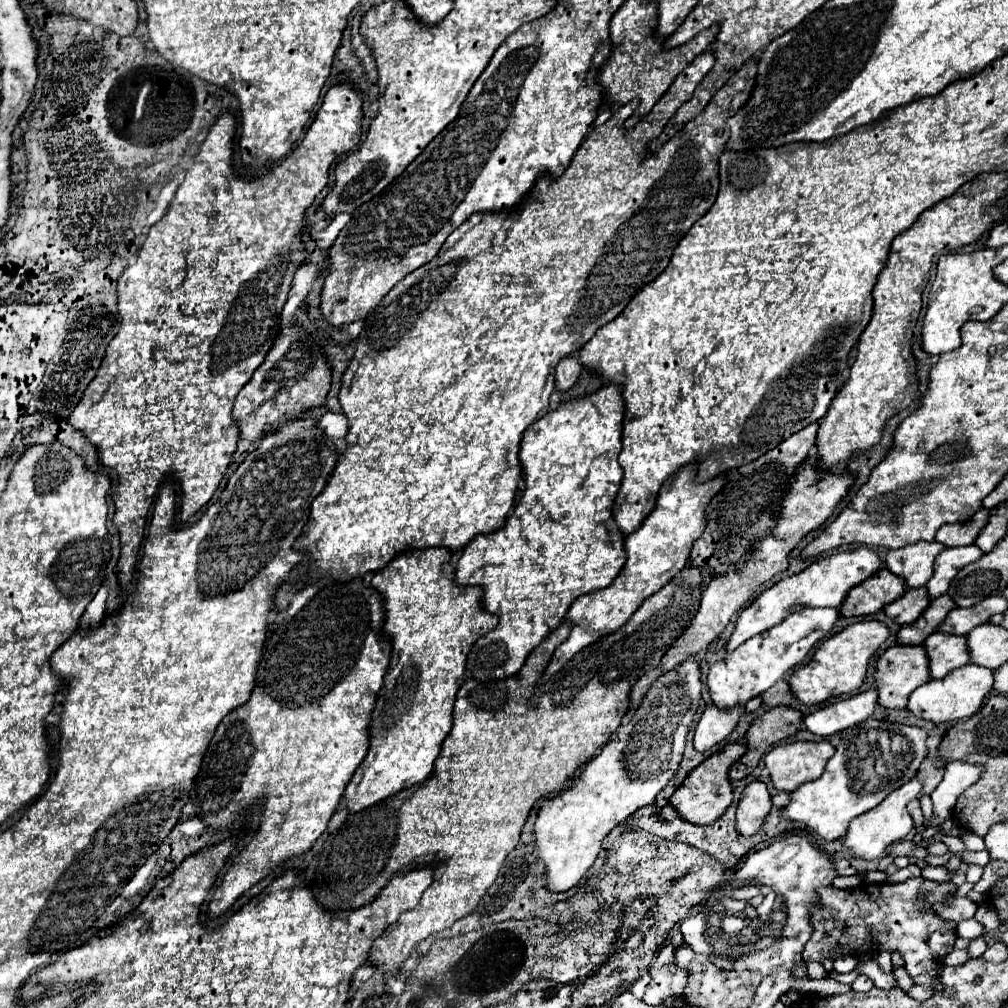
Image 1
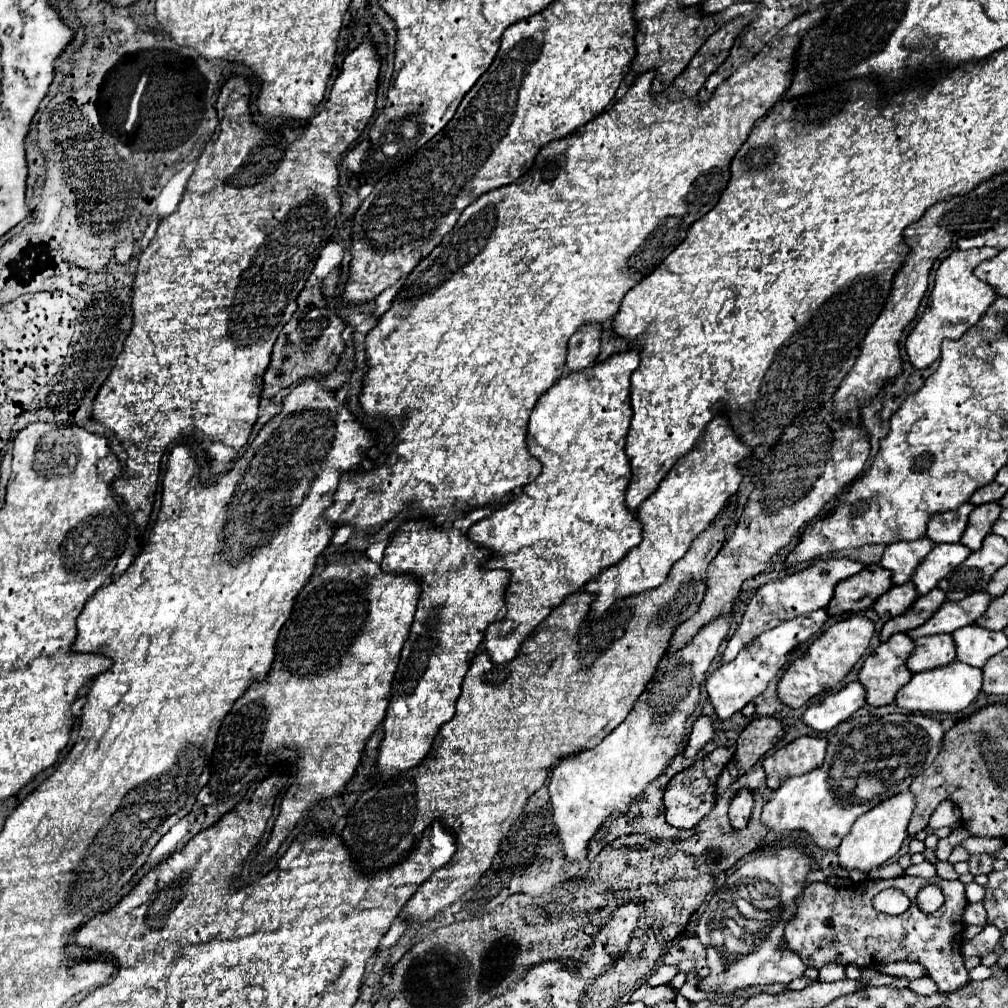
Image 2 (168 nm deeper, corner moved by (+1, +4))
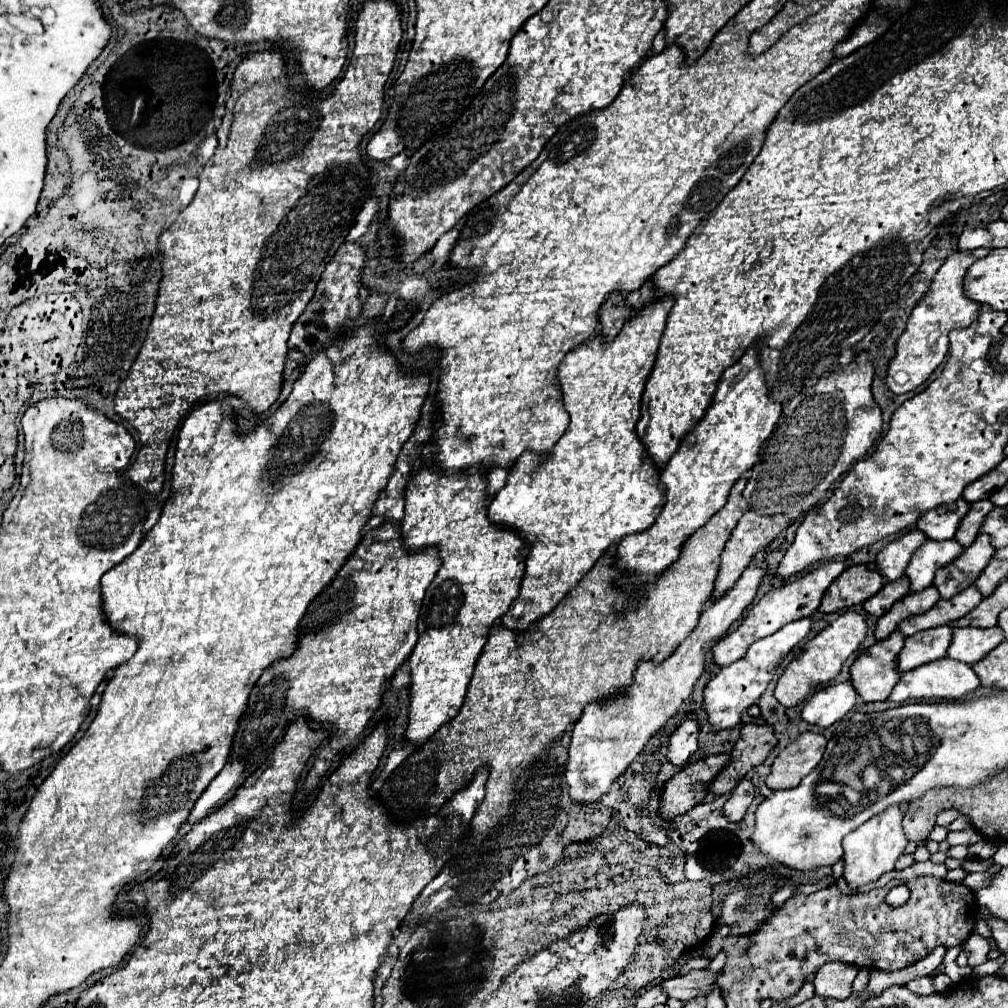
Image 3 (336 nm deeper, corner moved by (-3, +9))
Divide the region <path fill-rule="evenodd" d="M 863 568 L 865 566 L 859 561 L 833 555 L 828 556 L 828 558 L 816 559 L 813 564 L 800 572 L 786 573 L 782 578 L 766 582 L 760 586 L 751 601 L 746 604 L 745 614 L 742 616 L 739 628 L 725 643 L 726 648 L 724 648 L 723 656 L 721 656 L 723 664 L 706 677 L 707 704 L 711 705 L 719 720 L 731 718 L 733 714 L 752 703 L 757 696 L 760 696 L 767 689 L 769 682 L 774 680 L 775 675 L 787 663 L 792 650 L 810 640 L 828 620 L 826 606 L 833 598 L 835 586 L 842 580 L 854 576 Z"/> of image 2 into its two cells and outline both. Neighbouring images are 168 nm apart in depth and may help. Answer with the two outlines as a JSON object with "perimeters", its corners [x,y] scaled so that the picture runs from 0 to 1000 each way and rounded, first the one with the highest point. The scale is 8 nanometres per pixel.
{"perimeters":[[[[826,551],[821,552],[821,554],[810,555],[807,560],[794,567],[789,569],[780,568],[774,574],[760,577],[757,581],[754,581],[745,596],[740,599],[739,609],[736,611],[733,623],[719,638],[720,643],[718,643],[717,651],[715,651],[715,657],[717,659],[726,657],[738,641],[742,641],[746,635],[749,635],[760,625],[765,625],[765,623],[771,622],[777,617],[808,607],[808,605],[819,604],[820,599],[826,593],[828,581],[835,575],[847,571],[856,563],[858,562],[852,557]]],[[[819,604],[808,605],[801,609],[791,611],[771,622],[760,625],[753,632],[746,635],[742,641],[738,641],[726,657],[716,659],[709,667],[700,672],[700,685],[702,688],[701,698],[708,703],[713,714],[721,714],[727,708],[733,706],[746,697],[761,684],[763,677],[781,658],[784,648],[791,641],[799,639],[821,615]]]]}

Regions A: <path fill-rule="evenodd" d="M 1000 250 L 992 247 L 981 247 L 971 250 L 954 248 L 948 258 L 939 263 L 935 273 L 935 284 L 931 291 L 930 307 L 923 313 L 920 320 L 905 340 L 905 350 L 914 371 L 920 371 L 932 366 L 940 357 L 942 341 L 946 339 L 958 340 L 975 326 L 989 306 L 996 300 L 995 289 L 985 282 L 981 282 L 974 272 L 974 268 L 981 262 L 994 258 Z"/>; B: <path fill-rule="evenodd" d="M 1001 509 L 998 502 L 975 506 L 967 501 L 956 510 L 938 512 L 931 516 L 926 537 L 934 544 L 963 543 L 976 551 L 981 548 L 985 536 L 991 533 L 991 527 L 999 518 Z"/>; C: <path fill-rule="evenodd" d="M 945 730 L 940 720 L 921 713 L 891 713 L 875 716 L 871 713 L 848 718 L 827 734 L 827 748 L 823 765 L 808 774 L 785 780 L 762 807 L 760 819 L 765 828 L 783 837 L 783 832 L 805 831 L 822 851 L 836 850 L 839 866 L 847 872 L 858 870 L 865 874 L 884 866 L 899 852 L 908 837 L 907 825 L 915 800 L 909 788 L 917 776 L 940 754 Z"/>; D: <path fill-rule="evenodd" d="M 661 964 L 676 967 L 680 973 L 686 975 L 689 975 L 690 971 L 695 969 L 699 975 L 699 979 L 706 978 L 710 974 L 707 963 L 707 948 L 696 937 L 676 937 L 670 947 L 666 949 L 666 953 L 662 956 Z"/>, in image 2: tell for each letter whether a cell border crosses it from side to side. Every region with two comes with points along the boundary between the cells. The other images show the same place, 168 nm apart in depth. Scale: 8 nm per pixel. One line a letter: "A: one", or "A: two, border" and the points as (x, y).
A: one
B: two, border (975, 506), (968, 513), (967, 526), (960, 537), (960, 542)
C: two, border (908, 791), (901, 791), (865, 811), (852, 824), (850, 830), (840, 841), (836, 849)
D: one

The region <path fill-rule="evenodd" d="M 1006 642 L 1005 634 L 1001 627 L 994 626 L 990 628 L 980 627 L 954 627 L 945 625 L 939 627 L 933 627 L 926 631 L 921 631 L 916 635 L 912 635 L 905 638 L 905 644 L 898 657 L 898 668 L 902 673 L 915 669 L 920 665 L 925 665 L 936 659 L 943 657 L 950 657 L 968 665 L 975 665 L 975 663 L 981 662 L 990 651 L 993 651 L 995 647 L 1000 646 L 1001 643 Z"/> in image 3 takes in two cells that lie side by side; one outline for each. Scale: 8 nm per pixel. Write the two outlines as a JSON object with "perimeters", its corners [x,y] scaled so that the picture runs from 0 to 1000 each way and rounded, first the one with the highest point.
{"perimeters":[[[[943,621],[926,622],[898,633],[891,652],[891,663],[895,668],[939,651],[945,634]]],[[[946,622],[943,641],[939,651],[960,660],[973,657],[982,646],[993,638],[998,637],[993,622]]]]}

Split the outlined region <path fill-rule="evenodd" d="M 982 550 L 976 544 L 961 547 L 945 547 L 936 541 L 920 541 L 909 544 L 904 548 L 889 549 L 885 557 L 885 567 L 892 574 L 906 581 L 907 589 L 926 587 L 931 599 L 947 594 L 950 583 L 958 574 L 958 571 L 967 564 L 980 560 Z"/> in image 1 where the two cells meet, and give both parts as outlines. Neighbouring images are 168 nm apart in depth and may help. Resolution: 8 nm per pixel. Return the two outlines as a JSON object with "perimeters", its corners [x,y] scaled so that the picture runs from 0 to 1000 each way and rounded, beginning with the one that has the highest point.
{"perimeters":[[[[913,537],[897,544],[882,545],[878,563],[888,571],[896,573],[900,584],[918,582],[926,571],[928,556],[937,543],[929,537]]],[[[968,540],[953,543],[937,543],[928,556],[927,567],[922,577],[918,579],[924,594],[939,589],[942,578],[950,566],[959,560],[972,556],[974,546]]]]}

